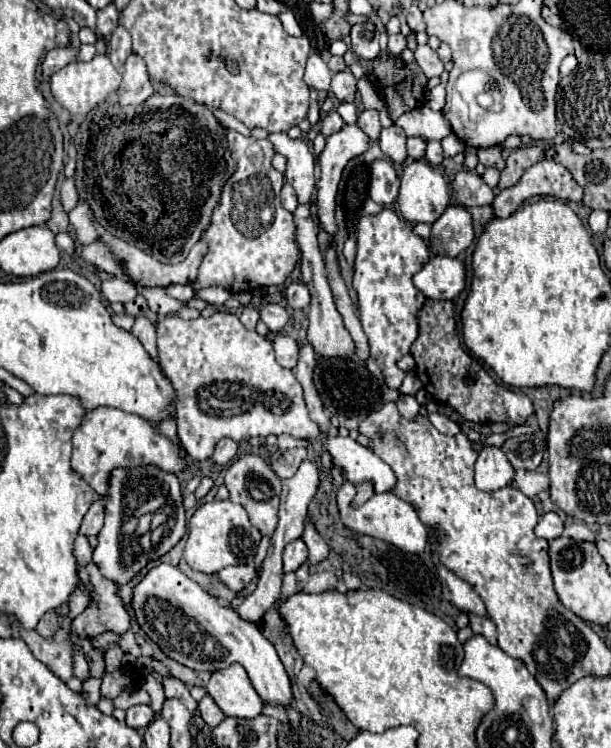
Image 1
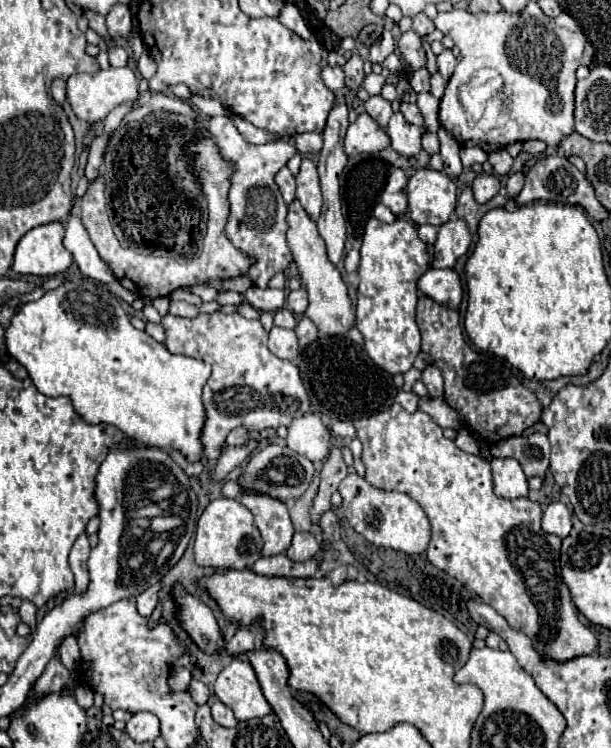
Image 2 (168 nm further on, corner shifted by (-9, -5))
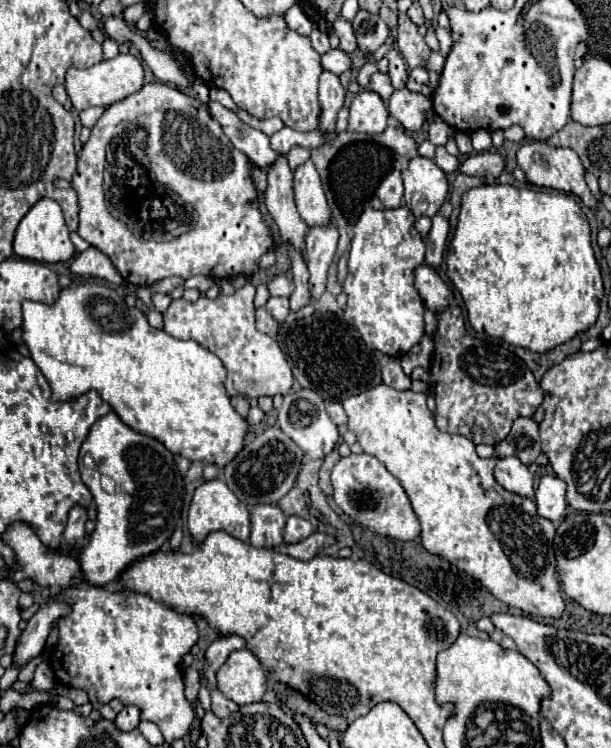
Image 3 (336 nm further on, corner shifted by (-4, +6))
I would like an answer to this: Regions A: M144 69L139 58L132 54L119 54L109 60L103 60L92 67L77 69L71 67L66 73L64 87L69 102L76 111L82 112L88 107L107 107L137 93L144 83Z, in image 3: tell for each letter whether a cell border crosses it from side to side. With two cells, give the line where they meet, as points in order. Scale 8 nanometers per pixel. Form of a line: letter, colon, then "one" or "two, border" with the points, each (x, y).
A: one

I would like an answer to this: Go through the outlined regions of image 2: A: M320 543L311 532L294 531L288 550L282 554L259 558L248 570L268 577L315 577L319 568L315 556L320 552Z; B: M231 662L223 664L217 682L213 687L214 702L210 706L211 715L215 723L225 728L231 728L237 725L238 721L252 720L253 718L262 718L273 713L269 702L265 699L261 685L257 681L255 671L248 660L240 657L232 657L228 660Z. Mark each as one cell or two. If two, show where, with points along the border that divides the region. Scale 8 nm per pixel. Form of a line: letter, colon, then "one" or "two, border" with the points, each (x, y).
A: two, border (284, 552), (293, 561), (301, 562), (312, 557), (314, 558)
B: two, border (216, 699), (222, 701), (232, 711), (237, 721)

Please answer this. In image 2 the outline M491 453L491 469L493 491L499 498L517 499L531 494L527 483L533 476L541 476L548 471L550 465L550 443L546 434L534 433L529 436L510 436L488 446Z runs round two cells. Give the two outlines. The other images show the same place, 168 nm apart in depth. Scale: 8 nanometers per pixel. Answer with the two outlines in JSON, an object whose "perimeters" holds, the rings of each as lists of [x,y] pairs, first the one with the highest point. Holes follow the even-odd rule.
{"perimeters":[[[[534,433],[529,436],[510,436],[488,446],[491,457],[513,458],[521,464],[526,478],[541,476],[550,465],[550,443],[546,434]]],[[[494,458],[490,461],[493,477],[493,491],[499,498],[517,499],[529,496],[526,478],[521,464],[513,458]]]]}

